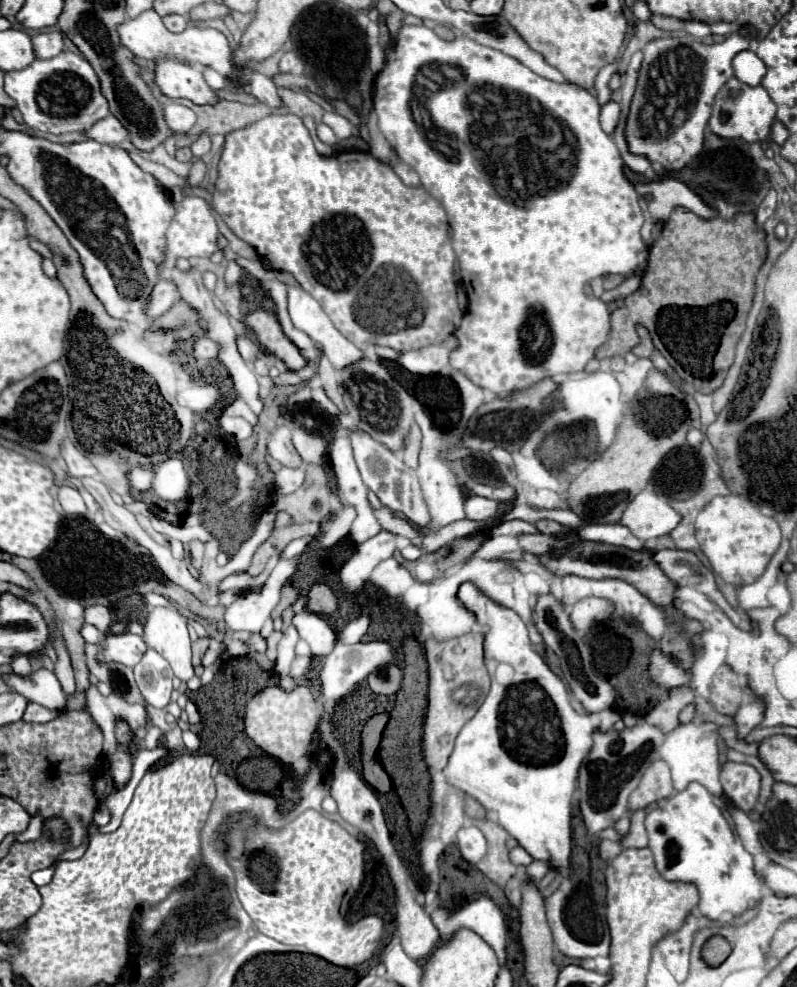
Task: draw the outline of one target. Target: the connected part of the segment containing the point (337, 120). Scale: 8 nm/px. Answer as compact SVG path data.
M325 113L323 115L323 123L329 125L339 139L347 139L347 137L353 135L353 125L345 117L341 117L337 113Z

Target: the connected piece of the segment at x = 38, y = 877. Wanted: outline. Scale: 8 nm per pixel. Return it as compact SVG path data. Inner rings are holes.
M49 865L49 867L45 867L45 869L39 869L39 871L35 871L35 873L31 875L31 881L33 881L37 887L47 885L47 883L51 881L51 877L53 877L53 871L55 871L55 865Z

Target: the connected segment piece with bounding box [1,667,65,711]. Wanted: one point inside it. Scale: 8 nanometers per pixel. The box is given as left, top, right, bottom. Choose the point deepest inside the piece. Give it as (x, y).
(41, 686)

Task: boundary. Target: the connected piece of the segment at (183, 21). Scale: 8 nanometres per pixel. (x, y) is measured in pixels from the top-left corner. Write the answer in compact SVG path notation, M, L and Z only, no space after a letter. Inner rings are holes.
M167 15L167 17L163 17L163 23L165 23L167 29L177 33L177 31L183 31L187 27L187 17L183 17L183 15Z

